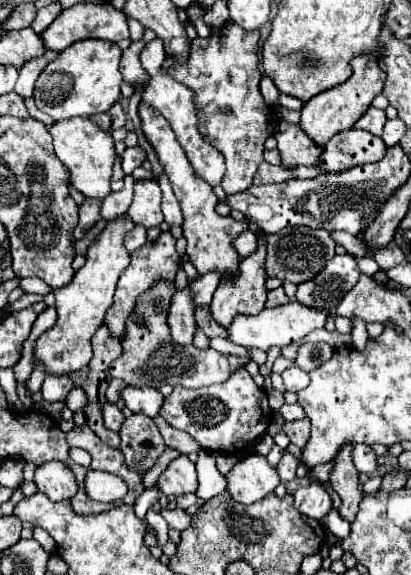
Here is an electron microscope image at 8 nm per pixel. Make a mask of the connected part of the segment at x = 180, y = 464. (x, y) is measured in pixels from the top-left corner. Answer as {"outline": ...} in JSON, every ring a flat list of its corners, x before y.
{"outline":[[187,456,175,458,159,476,159,488,165,496,181,496,197,490,197,470]]}

